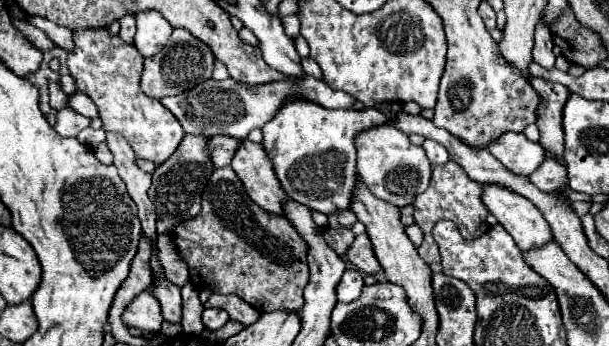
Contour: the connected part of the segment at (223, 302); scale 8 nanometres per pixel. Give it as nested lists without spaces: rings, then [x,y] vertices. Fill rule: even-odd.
[[[215,291],[211,293],[211,297],[209,297],[209,300],[205,303],[205,308],[211,307],[225,309],[233,321],[239,321],[239,323],[243,323],[243,325],[255,323],[255,321],[259,319],[259,315],[261,315],[257,309],[253,309],[247,301],[239,299],[237,295],[222,295],[215,293]]]

